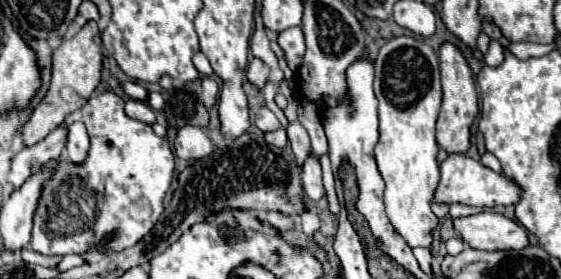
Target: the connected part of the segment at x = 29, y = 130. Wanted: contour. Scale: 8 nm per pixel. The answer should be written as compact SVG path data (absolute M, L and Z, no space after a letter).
M88 21L72 39L64 39L60 47L52 55L52 79L50 89L42 103L38 103L30 115L30 119L20 127L20 137L24 147L36 145L46 137L52 129L64 123L64 119L78 111L92 95L96 85L100 83L100 71L102 71L102 47L98 43L98 25L96 21Z

